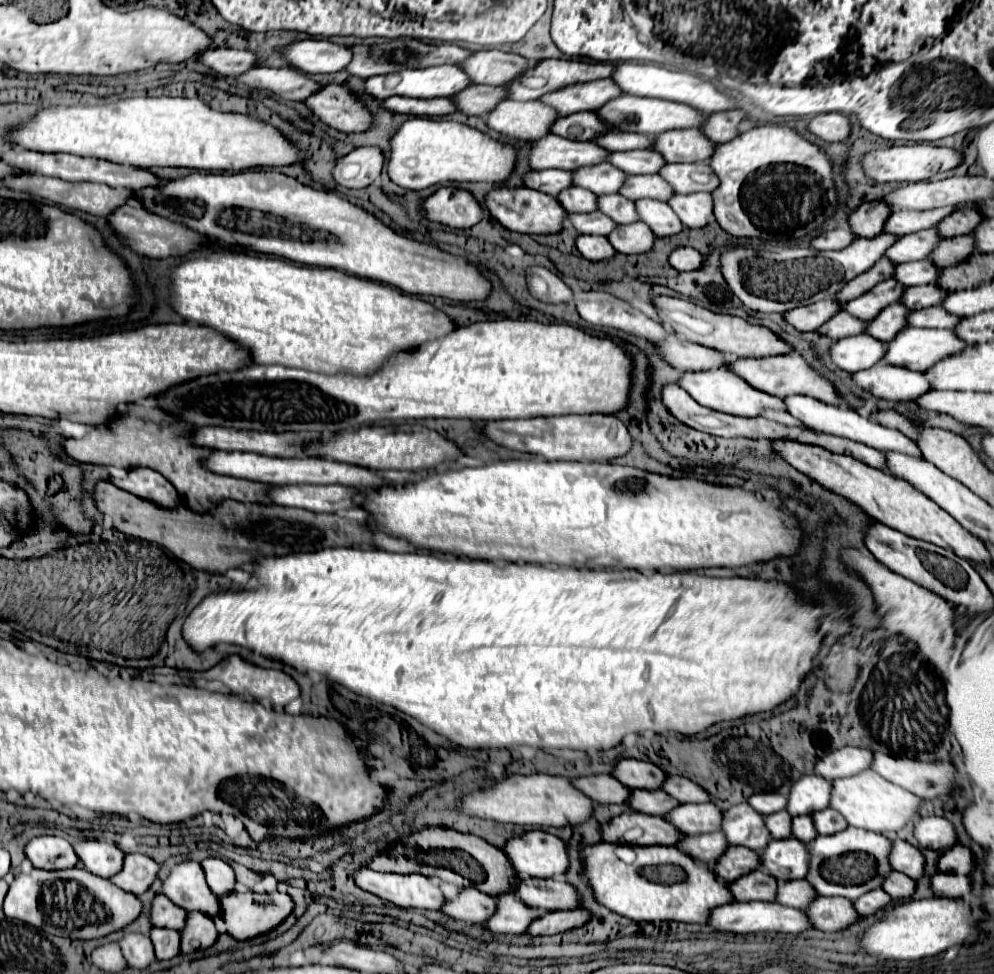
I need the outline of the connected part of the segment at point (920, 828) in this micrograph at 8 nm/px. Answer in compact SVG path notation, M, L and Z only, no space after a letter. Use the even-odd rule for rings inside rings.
M925 816L919 818L913 826L913 834L919 840L921 848L929 850L943 850L955 844L955 830L949 820L939 816Z

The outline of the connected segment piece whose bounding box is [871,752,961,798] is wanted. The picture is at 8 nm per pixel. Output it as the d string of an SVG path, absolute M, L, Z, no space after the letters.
M881 752L873 754L871 770L919 798L935 798L949 792L953 786L959 786L961 774L953 764L927 764L911 758L893 758Z

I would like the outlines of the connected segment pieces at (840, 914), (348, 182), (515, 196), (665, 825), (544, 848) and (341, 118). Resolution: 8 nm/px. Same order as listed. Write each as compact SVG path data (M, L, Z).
M815 896L807 908L803 908L811 926L823 932L843 930L849 926L859 914L847 898L827 898Z
M355 148L339 158L331 176L345 188L367 188L373 184L383 168L383 154L379 148Z
M495 186L485 194L485 206L491 212L491 216L513 232L523 234L553 234L559 232L563 226L563 220L567 218L567 212L559 206L559 202L543 192L531 190L531 188L507 188L507 186Z
M625 812L611 822L601 824L601 838L611 844L633 846L673 846L681 834L661 816L649 816L639 812Z
M531 830L509 838L501 852L521 878L555 878L567 870L565 844L543 830Z
M327 84L303 102L323 124L339 132L363 132L371 124L371 116L355 96L339 84Z

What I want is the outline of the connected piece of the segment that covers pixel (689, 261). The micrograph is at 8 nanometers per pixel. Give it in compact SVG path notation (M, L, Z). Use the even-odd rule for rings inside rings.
M677 248L675 252L671 252L669 256L669 264L677 270L677 272L685 272L685 270L697 270L701 266L703 256L699 252L695 252L695 248Z

